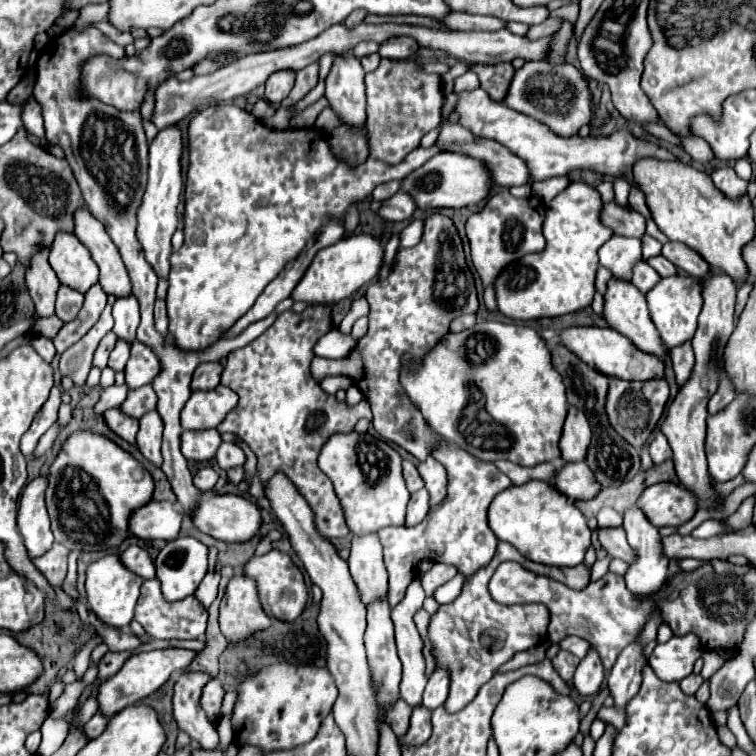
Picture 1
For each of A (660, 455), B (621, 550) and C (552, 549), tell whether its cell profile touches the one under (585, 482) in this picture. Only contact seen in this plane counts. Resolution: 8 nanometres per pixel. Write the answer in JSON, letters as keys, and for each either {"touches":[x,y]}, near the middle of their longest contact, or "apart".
{"A":"apart","B":"apart","C":{"touches":[561,493]}}

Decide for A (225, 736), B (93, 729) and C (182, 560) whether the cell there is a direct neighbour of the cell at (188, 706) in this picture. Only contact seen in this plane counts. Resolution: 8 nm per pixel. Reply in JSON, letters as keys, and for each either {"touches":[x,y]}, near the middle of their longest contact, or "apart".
{"A":{"touches":[218,737]},"B":"apart","C":"apart"}

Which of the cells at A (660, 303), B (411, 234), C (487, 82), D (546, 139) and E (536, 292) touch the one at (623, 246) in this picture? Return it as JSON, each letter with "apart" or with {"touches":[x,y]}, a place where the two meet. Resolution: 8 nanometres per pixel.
{"A":"apart","B":"apart","C":"apart","D":"apart","E":{"touches":[600,246]}}

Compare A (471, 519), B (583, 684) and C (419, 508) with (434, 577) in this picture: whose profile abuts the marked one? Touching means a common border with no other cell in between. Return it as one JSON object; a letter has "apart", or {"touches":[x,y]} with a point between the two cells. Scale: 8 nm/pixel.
{"A":{"touches":[447,564]},"B":"apart","C":"apart"}

